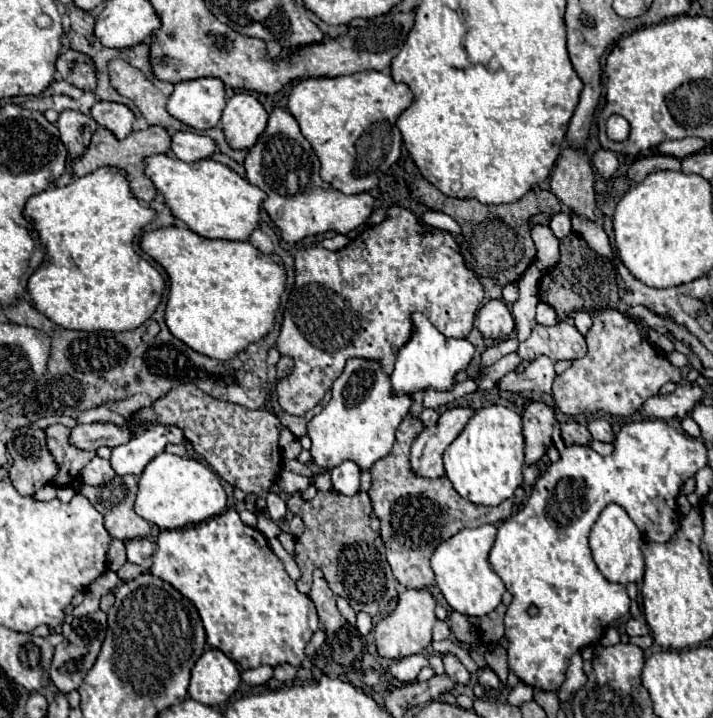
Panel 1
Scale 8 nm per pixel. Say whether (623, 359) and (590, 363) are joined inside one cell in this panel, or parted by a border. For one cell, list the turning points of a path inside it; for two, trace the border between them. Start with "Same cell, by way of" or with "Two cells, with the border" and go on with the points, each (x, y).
Same cell, by way of (599, 373)

